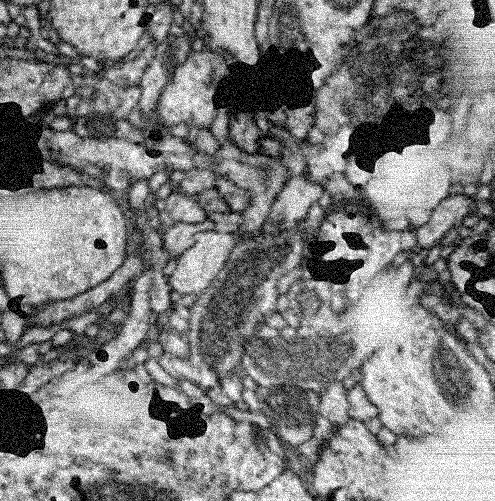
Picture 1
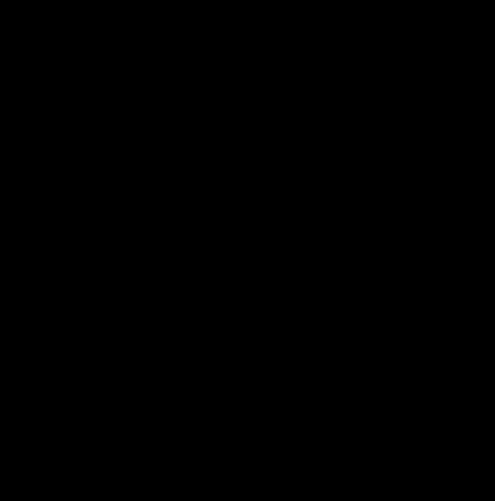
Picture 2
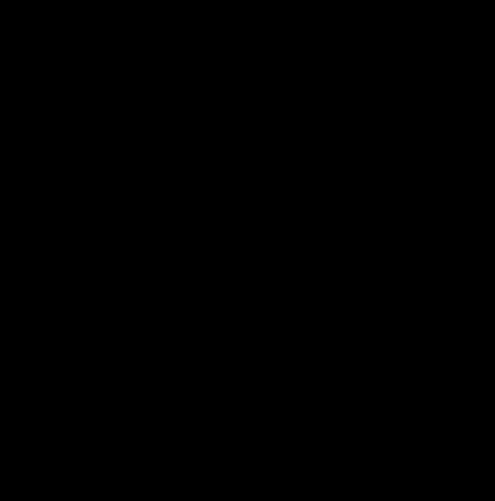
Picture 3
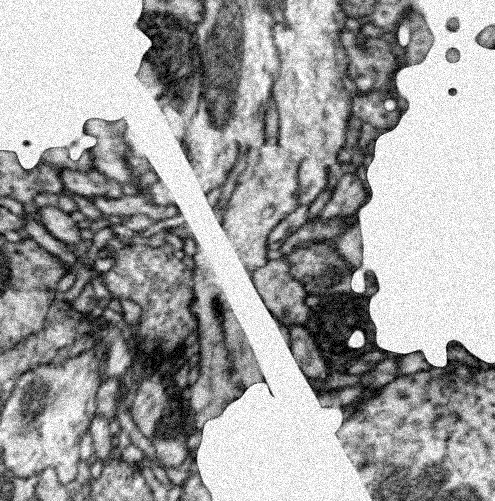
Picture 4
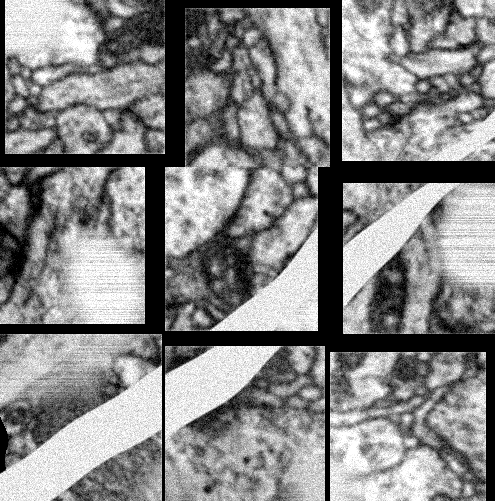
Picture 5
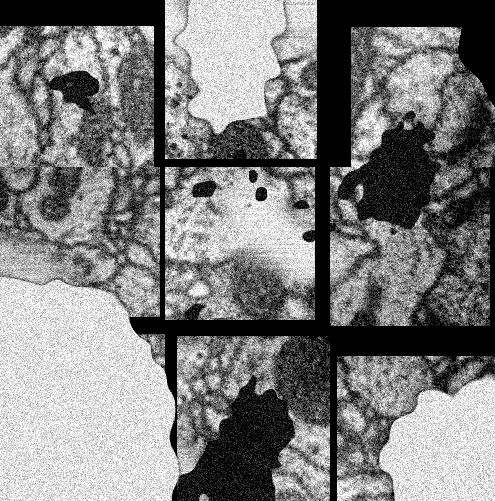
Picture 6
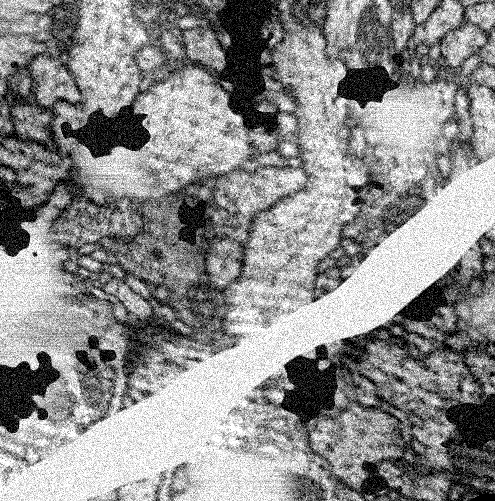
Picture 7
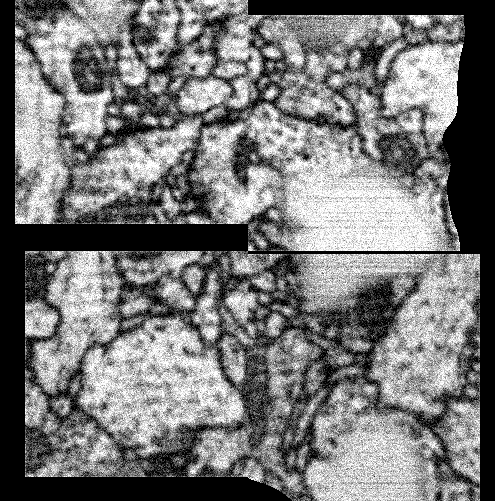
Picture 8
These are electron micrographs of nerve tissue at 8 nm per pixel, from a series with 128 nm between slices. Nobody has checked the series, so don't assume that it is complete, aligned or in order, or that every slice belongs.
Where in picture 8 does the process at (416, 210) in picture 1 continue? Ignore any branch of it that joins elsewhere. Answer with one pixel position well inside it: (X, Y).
(199, 95)

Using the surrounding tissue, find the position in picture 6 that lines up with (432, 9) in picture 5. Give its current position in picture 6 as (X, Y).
(144, 122)

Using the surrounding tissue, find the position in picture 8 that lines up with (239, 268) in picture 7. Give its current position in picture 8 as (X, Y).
(414, 292)

